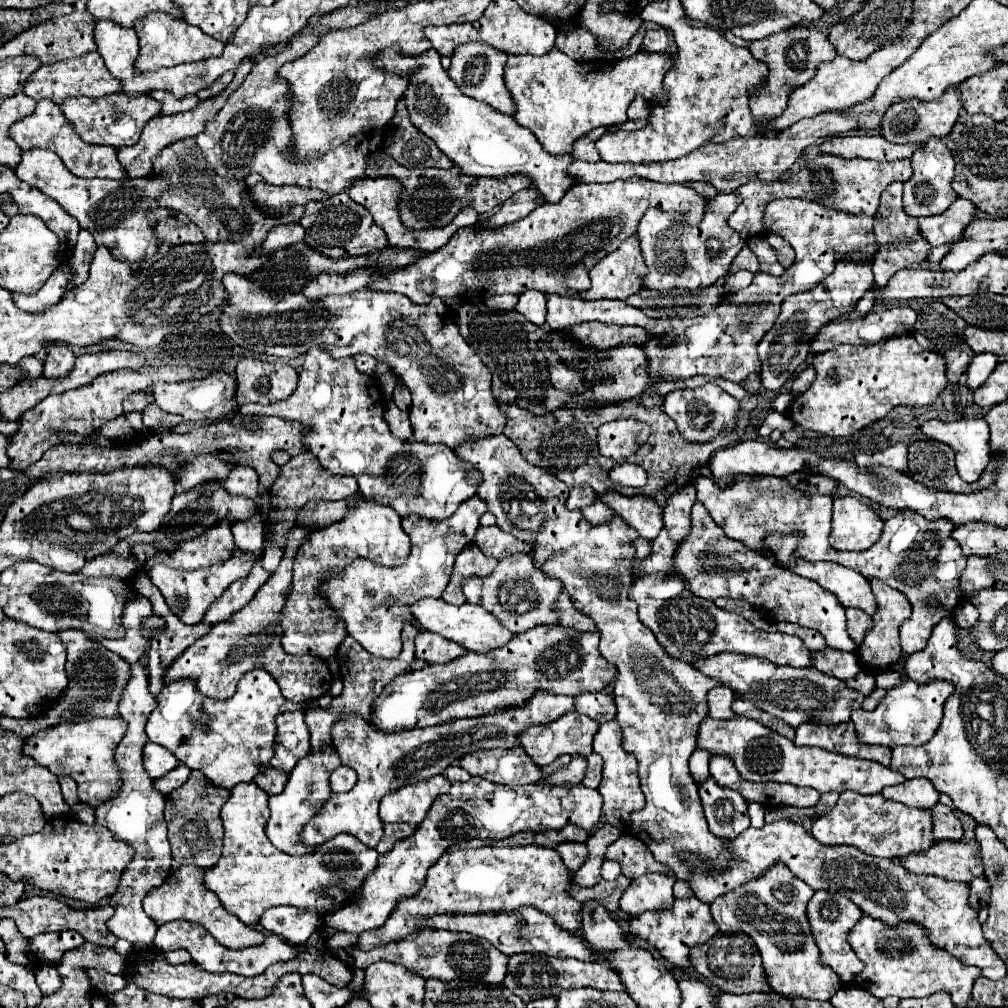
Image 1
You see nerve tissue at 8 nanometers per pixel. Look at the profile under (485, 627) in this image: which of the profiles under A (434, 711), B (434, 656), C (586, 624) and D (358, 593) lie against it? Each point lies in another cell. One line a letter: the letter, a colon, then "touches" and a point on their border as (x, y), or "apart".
A: touches (491, 649)
B: touches (447, 639)
C: apart
D: touches (412, 614)

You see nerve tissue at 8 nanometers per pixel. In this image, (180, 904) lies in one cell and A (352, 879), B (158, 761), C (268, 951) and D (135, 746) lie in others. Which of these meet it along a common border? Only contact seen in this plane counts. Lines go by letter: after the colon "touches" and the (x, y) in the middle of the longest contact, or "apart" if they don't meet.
A: touches (221, 903)
B: apart
C: touches (212, 935)
D: touches (146, 895)

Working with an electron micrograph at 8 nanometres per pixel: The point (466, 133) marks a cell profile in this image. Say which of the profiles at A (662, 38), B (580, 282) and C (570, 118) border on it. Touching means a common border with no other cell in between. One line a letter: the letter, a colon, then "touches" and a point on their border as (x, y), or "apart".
A: apart
B: touches (563, 195)
C: touches (537, 139)

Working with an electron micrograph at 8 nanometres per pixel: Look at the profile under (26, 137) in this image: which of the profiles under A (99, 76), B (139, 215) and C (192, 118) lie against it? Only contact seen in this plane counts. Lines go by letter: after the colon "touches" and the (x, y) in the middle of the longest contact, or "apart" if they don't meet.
A: touches (48, 99)
B: touches (68, 168)
C: touches (120, 163)

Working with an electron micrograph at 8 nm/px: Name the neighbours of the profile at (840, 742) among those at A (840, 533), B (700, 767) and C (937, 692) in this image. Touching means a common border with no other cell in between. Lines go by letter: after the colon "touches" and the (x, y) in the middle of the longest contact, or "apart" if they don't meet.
A: apart
B: apart
C: touches (865, 744)

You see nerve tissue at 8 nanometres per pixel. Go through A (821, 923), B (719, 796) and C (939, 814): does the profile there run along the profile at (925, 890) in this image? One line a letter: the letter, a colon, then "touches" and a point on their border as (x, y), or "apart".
A: touches (844, 897)
B: touches (738, 835)
C: apart

